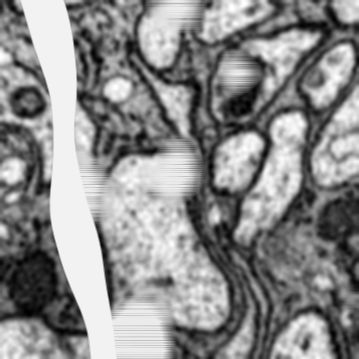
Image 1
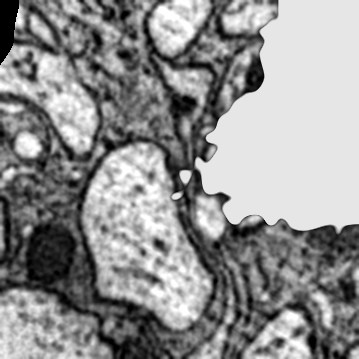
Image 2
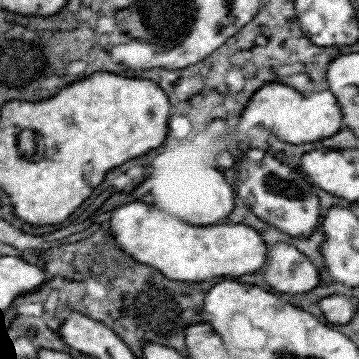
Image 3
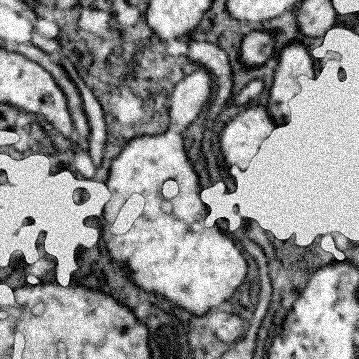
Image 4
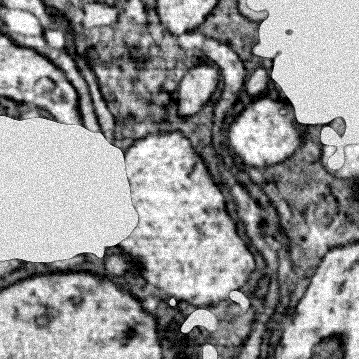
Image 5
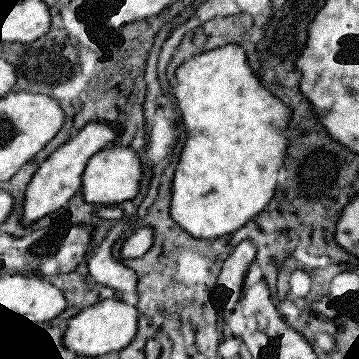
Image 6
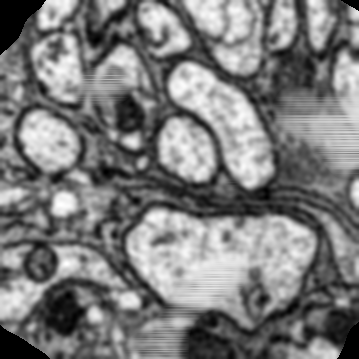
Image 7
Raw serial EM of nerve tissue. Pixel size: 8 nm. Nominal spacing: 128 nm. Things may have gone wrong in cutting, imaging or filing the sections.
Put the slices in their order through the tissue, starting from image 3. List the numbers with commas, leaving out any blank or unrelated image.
3, 7, 1, 2, 6, 4, 5

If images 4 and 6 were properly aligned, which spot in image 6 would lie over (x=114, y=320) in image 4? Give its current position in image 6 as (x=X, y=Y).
(x=307, y=92)

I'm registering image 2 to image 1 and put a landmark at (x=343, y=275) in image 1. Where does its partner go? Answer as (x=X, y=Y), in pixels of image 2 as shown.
(x=314, y=293)

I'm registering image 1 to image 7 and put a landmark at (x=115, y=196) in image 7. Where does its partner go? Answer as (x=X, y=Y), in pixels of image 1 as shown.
(x=148, y=131)

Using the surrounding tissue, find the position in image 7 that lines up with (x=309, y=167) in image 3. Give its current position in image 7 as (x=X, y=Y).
(x=84, y=108)

